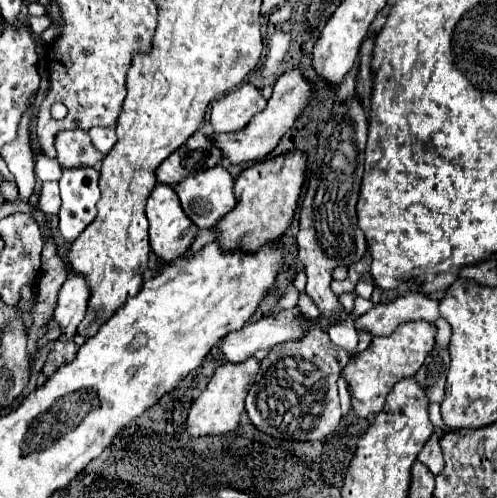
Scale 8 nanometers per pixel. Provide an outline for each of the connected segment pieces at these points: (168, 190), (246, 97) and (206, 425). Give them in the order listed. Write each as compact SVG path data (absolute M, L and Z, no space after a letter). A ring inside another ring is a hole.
M158 184L146 204L146 216L150 220L150 246L154 250L154 254L162 256L166 262L174 262L176 258L180 258L194 242L198 228L196 224L192 224L192 220L188 220L188 216L184 216L184 210L180 208L180 200L176 200L176 192L172 186L166 184Z
M244 84L224 98L216 100L210 110L210 122L214 134L226 134L242 130L258 112L266 108L268 100L262 96L262 90L254 84Z
M254 356L248 358L248 360L244 360L244 362L238 362L238 364L226 362L226 364L218 366L218 370L210 378L208 386L194 400L194 404L190 408L190 414L188 414L188 432L192 436L232 432L238 426L238 422L240 422L240 416L244 412L244 400L246 400L248 388L252 386L252 380L258 374L258 368L260 368L260 360L256 360Z

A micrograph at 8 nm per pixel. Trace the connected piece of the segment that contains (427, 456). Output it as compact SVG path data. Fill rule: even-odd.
M434 432L430 436L430 440L424 444L422 452L418 454L418 460L428 466L428 470L432 474L438 474L444 468L444 456L442 456L442 448L440 448L440 434Z

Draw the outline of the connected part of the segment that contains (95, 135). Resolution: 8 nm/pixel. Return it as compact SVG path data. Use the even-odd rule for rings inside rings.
M90 128L90 130L88 130L88 134L90 134L92 144L96 146L96 150L98 150L102 156L106 156L106 154L110 152L110 148L114 146L114 142L116 142L116 134L114 134L114 130Z

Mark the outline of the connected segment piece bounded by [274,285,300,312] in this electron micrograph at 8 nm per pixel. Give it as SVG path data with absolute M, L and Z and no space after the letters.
M290 285L282 298L280 298L280 302L276 304L276 312L280 312L280 310L286 310L286 308L294 308L296 304L298 304L298 298L300 298L300 292L295 289L293 285Z

